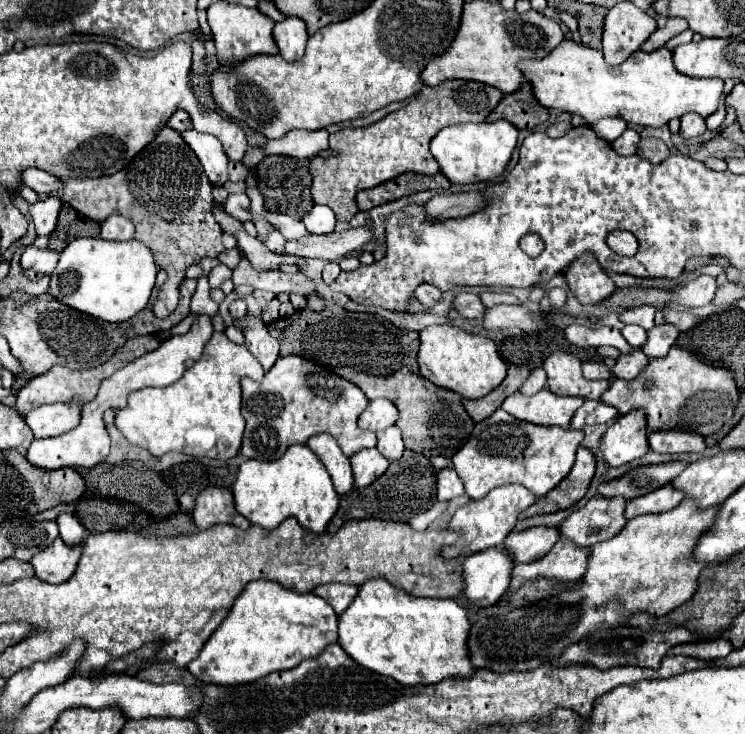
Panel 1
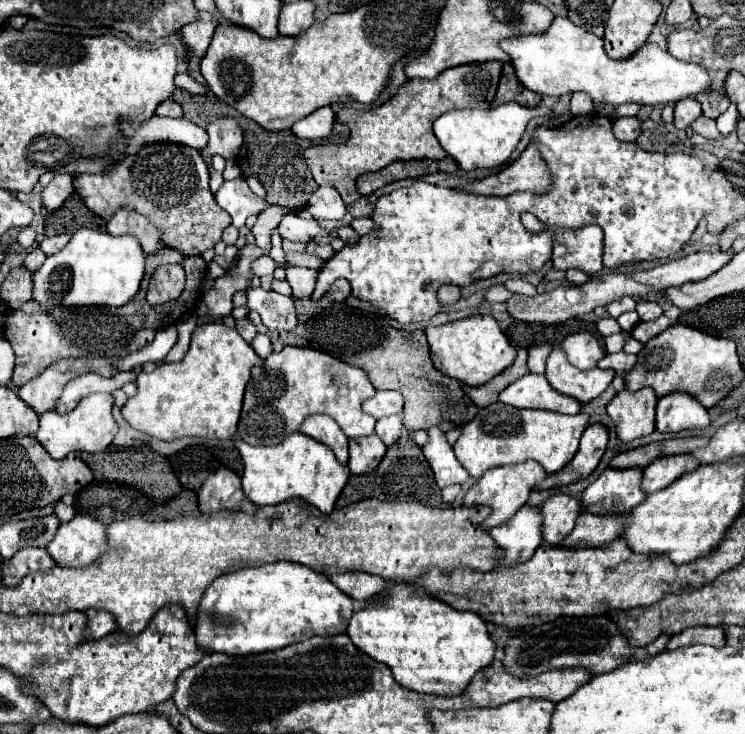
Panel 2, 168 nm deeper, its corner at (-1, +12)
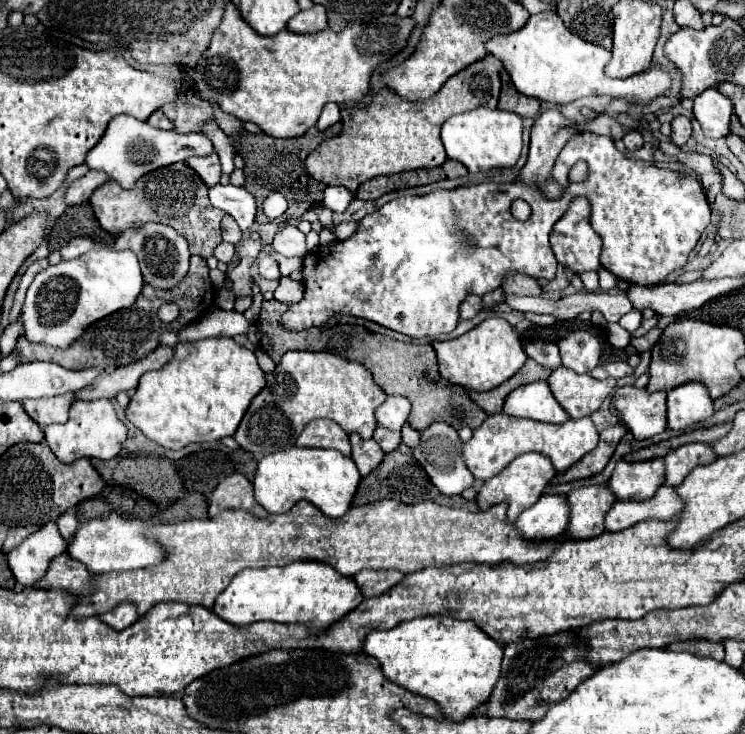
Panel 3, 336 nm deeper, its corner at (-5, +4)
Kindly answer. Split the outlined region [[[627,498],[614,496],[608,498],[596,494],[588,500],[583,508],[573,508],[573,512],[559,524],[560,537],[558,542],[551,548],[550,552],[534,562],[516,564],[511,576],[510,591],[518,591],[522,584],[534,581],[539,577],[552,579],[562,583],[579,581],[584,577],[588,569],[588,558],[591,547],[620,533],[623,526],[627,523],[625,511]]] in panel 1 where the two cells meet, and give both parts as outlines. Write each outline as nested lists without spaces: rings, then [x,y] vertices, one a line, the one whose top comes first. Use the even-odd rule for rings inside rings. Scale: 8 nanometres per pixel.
[[[596,494],[583,508],[573,508],[570,516],[559,524],[560,537],[585,548],[610,540],[627,523],[626,506],[627,498]]]
[[[559,538],[550,552],[534,562],[516,564],[511,576],[510,591],[539,577],[562,583],[579,581],[588,569],[591,548],[580,547],[568,539]]]

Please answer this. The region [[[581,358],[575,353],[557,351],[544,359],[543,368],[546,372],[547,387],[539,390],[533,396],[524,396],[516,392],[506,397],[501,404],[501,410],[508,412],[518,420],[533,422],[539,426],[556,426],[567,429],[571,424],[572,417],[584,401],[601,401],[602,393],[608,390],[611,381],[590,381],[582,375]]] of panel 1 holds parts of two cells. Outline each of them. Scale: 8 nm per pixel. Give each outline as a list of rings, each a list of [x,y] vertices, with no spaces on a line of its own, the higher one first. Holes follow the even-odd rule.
[[[557,351],[544,359],[547,388],[557,396],[579,396],[584,401],[601,401],[611,381],[590,381],[582,375],[581,358],[575,353]]]
[[[547,387],[533,396],[524,396],[516,392],[506,397],[501,410],[508,412],[518,420],[533,422],[539,426],[556,426],[567,429],[578,408],[584,404],[579,396],[557,396]]]

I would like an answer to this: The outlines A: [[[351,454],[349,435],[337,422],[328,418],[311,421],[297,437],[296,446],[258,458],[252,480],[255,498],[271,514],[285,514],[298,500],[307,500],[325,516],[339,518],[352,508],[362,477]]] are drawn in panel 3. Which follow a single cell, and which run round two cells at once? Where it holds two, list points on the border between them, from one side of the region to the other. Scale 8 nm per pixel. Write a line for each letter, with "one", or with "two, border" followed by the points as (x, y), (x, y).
A: two, border (296, 445), (337, 449), (349, 456)

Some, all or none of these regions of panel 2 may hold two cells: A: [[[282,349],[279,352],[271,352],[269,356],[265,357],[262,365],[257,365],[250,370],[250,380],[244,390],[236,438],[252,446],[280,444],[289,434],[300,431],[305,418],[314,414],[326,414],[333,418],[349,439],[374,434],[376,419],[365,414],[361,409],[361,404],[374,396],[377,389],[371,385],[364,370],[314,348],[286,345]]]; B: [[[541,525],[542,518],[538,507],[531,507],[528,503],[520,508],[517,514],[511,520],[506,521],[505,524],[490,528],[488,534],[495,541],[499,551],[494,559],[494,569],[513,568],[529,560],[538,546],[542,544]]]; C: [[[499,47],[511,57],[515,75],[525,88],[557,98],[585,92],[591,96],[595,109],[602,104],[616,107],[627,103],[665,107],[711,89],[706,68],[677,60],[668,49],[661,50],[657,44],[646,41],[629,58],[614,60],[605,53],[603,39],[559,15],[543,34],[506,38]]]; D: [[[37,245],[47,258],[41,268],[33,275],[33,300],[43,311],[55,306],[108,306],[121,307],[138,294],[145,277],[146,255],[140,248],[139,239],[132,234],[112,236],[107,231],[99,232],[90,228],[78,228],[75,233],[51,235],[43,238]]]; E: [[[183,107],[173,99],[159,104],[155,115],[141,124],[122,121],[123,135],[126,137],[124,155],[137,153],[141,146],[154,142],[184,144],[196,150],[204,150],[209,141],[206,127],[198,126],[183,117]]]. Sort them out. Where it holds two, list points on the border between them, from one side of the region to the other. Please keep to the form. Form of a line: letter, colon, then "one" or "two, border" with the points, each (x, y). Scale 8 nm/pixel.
A: one
B: one
C: one
D: two, border (72, 235), (61, 249), (47, 256)
E: two, border (155, 115), (169, 116), (182, 117)

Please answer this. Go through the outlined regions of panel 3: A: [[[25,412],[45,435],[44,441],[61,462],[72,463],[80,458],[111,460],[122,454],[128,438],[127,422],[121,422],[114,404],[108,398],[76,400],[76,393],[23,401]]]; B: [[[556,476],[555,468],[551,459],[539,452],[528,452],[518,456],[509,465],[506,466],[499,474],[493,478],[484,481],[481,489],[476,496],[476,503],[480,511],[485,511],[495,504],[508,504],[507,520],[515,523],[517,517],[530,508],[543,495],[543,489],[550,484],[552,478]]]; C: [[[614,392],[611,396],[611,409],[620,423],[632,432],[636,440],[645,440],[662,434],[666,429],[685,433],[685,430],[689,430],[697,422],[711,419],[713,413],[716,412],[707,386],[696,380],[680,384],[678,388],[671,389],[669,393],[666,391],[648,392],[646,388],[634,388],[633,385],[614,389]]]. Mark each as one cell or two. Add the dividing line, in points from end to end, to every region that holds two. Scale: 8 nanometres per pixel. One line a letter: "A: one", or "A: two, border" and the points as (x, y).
A: two, border (75, 398), (70, 404), (68, 417), (65, 421), (48, 424), (42, 429)
B: one
C: two, border (668, 393), (665, 399), (667, 428)

